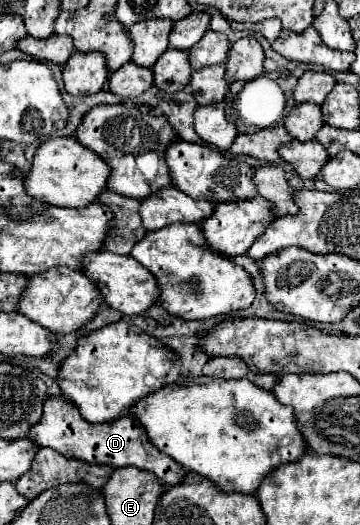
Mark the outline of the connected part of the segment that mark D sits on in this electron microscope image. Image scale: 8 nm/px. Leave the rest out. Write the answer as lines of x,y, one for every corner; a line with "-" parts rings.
62,395
46,399
44,415
42,415
40,423
36,423
30,429
28,437
38,447
50,447
66,457
74,457
74,459
80,459
86,463
102,463
102,465
110,465
110,467
134,465
138,469
146,469
146,471
154,473
168,487
180,485
182,479
186,477
186,469
182,469
166,453
158,451
154,447
154,443
148,439
144,427
132,415
114,419
110,423
88,423
86,419
82,419
78,407
70,399
64,399

